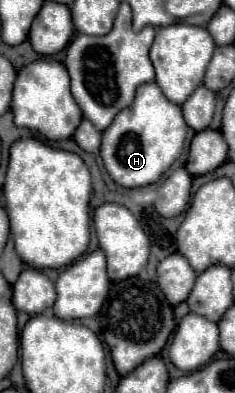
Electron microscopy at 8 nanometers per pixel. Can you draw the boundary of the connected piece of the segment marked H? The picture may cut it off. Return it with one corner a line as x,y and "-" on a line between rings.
143,83
135,101
117,113
115,121
101,135
101,159
109,177
121,187
143,187
157,183
161,175
175,163
185,147
187,125
181,107
167,101
155,83

